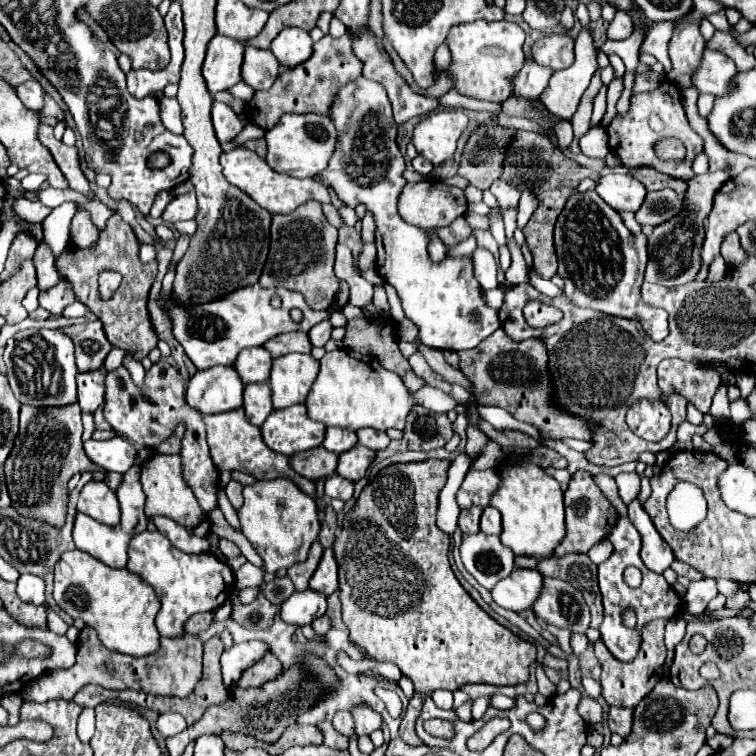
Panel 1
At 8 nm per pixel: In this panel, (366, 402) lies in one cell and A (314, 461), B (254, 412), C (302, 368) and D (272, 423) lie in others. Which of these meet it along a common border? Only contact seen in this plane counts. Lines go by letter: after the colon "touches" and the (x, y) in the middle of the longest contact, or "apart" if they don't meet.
A: apart
B: apart
C: touches (313, 382)
D: touches (311, 418)

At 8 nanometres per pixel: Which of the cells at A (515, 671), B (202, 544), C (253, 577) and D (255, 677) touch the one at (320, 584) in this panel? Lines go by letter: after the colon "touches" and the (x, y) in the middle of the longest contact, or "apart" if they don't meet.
A: touches (337, 567)
B: apart
C: apart
D: apart

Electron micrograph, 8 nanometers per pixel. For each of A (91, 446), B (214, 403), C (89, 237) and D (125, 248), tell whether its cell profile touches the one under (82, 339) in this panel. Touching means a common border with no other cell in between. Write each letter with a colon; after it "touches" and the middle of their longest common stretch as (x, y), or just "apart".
A: apart
B: apart
C: apart
D: touches (104, 333)

